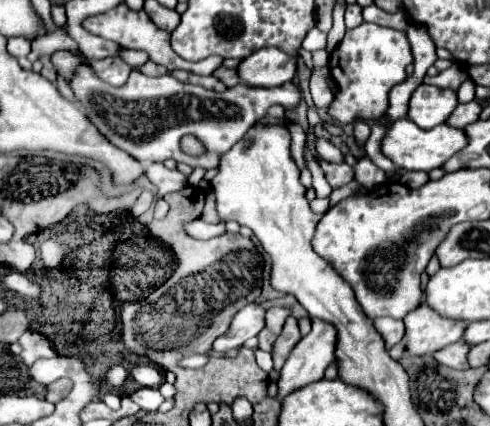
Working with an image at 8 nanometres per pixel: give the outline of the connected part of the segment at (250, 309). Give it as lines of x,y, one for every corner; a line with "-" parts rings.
259,304
245,306
235,314
227,336
221,336
213,342
213,352
223,354
233,348
239,348
245,340
257,336
263,324
265,324
265,310

